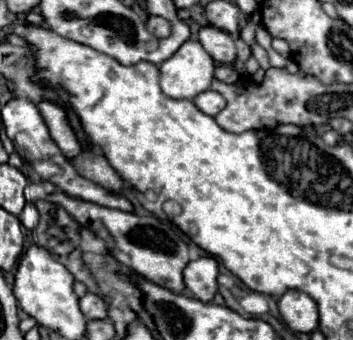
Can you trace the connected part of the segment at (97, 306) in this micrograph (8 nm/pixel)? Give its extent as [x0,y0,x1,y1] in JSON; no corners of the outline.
[80,292,108,320]

